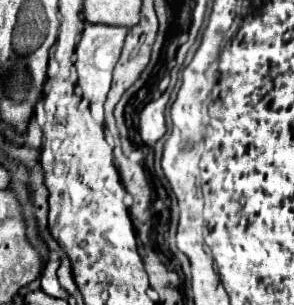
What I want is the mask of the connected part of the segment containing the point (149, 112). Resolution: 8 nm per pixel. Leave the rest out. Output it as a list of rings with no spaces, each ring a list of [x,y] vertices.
[[[178,83],[170,85],[170,89],[166,89],[158,99],[150,101],[142,113],[140,113],[140,135],[142,135],[142,141],[144,143],[156,143],[164,133],[166,133],[166,121],[164,121],[164,109],[168,105],[168,99]]]

